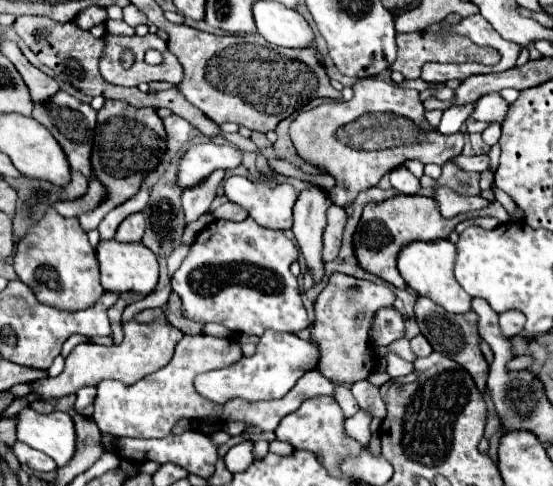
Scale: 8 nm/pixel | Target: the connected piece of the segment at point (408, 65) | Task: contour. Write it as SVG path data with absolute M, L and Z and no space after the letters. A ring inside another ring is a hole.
M398 33L398 59L390 65L390 71L400 71L406 79L420 77L420 69L426 61L440 61L440 63L463 63L467 61L479 62L485 65L495 65L500 60L500 55L493 48L475 45L470 39L460 35L432 35L432 33Z

